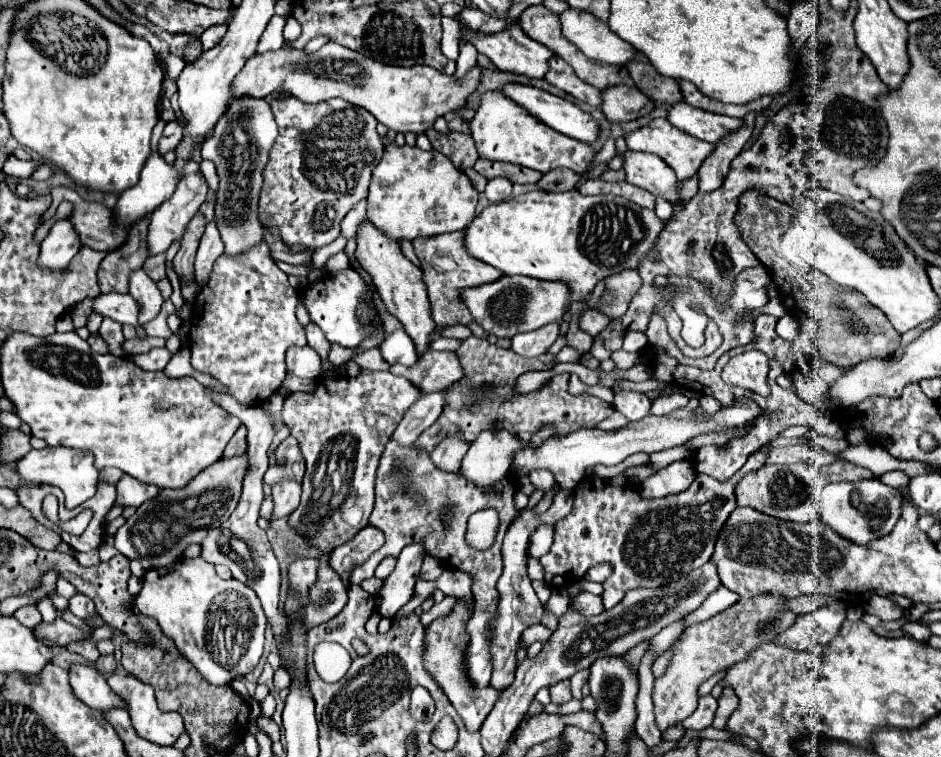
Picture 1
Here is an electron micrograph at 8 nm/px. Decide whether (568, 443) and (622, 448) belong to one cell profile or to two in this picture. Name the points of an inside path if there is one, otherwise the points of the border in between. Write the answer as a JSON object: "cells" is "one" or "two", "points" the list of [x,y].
{"cells":"one","points":[[584,441]]}

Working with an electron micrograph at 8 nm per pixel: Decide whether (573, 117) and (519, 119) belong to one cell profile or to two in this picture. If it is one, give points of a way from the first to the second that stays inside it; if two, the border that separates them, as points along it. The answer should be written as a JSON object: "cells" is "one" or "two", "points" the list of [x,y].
{"cells":"two","points":[[513,101],[522,106],[533,118],[537,118],[537,120],[546,124],[549,128],[569,137]]}

